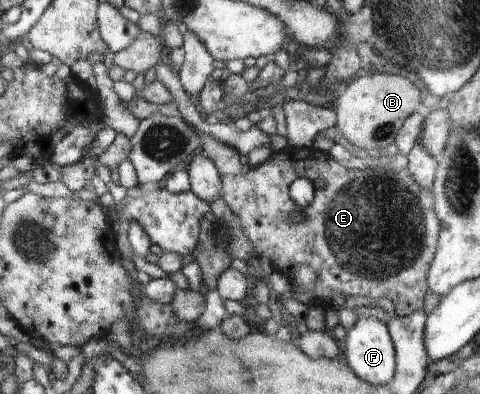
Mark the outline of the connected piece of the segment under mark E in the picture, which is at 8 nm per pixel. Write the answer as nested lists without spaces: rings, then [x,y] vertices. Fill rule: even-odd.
[[[188,122],[189,128],[193,130],[194,133],[197,133],[198,137],[201,137],[201,144],[204,145],[202,151],[204,156],[209,160],[214,162],[214,165],[219,171],[219,176],[221,179],[221,198],[227,203],[227,206],[231,209],[231,212],[239,219],[241,223],[241,228],[243,234],[248,238],[250,245],[253,247],[254,253],[256,256],[265,256],[270,260],[270,264],[274,268],[274,271],[281,272],[283,275],[286,275],[289,279],[290,284],[295,284],[300,292],[305,291],[316,301],[327,301],[320,304],[324,307],[324,312],[328,306],[332,306],[329,301],[336,299],[337,296],[342,297],[360,297],[360,296],[370,296],[370,298],[387,298],[391,300],[396,309],[397,318],[402,318],[409,316],[423,308],[424,300],[426,296],[426,291],[429,289],[427,284],[427,273],[433,260],[433,255],[435,254],[435,247],[437,246],[437,237],[440,231],[439,225],[440,222],[437,220],[437,216],[434,210],[434,196],[430,191],[426,191],[418,184],[416,181],[410,177],[410,174],[406,169],[401,172],[392,172],[382,168],[367,168],[365,170],[356,170],[342,168],[342,164],[338,164],[336,160],[331,158],[328,153],[324,153],[314,150],[312,147],[303,147],[296,149],[295,147],[287,147],[285,150],[280,152],[272,152],[270,158],[260,164],[258,167],[250,167],[250,170],[246,172],[241,172],[241,167],[243,165],[243,157],[237,152],[234,147],[230,147],[228,144],[219,142],[217,139],[214,139],[208,134],[198,131],[195,127],[192,127]],[[296,178],[306,178],[310,180],[313,184],[321,180],[324,183],[322,188],[316,188],[314,192],[314,200],[310,205],[306,207],[294,208],[296,212],[301,213],[302,221],[301,222],[292,222],[290,216],[292,215],[292,198],[290,197],[290,186],[294,183]]]

